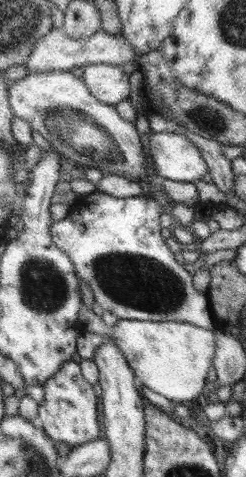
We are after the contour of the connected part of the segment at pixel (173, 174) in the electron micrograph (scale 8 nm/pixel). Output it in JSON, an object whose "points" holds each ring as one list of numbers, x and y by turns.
{"points":[[169,129,151,134,150,158,156,176,177,182,202,181,208,168,200,150,183,134]]}

